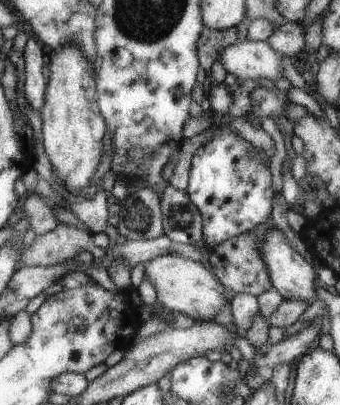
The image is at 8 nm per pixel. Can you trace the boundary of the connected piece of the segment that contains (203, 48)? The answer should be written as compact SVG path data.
M235 26L224 30L203 27L196 41L196 56L200 59L201 68L208 71L222 49L238 41Z

